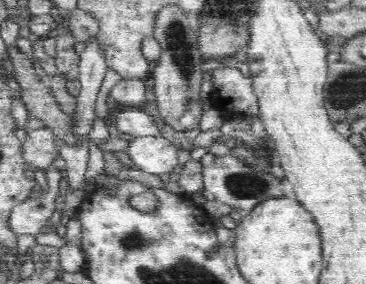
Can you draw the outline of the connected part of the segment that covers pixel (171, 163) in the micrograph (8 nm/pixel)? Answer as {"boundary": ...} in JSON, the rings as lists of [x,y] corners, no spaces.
{"boundary":[[[158,136],[134,137],[128,144],[127,151],[135,167],[166,177],[178,165],[176,147],[167,139]]]}

